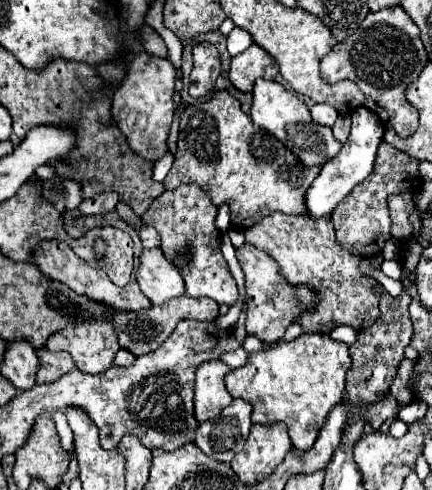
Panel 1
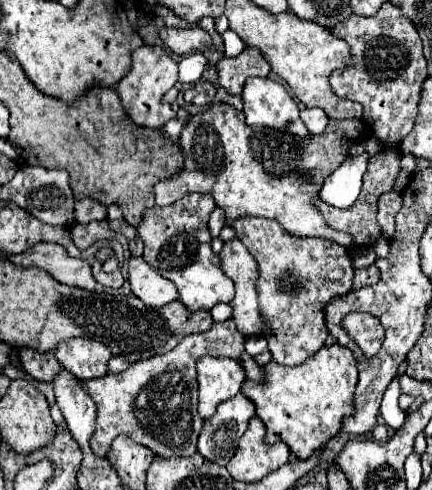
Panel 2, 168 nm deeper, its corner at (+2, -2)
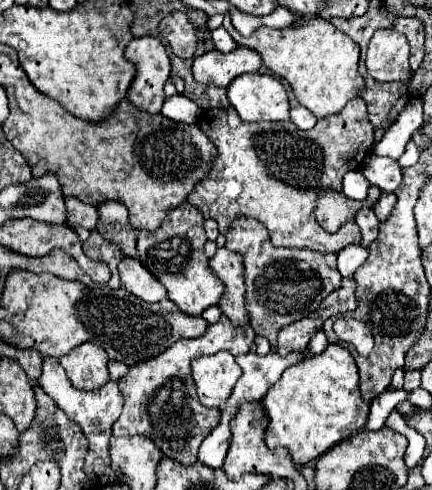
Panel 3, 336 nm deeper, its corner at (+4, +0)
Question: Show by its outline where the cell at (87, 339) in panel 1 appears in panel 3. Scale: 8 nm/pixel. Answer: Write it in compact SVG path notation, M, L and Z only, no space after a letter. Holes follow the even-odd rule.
M93 342L79 344L59 360L67 370L71 384L79 390L95 390L109 382L107 352L103 352L103 348L95 346Z

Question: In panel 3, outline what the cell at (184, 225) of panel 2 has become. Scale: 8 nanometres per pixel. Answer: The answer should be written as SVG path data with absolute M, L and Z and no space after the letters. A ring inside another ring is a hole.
M183 202L167 212L157 232L139 230L137 236L137 256L141 264L153 272L153 276L157 276L157 280L167 288L169 298L189 316L201 314L205 308L217 304L223 296L223 282L215 278L215 272L209 268L209 258L203 252L203 244L207 242L203 222L205 218L201 210L189 202Z

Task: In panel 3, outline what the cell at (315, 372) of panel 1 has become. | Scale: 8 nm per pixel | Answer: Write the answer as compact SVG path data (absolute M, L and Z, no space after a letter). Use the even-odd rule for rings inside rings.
M329 344L319 356L307 356L301 364L283 372L279 382L261 400L269 418L265 444L289 448L295 464L311 464L333 444L357 432L369 416L369 406L359 394L359 374L351 352L341 344Z

